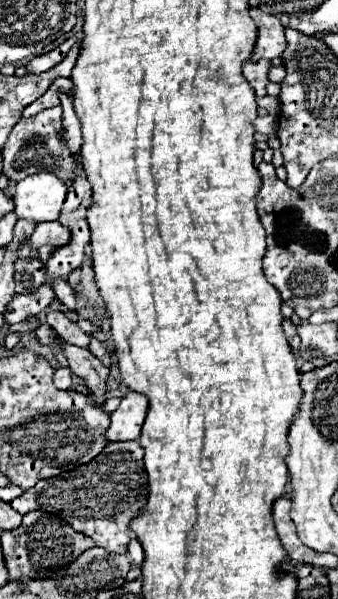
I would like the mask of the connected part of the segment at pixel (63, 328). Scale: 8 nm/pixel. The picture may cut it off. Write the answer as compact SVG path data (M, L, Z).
M49 311L45 315L45 321L71 345L77 345L77 347L87 347L89 345L89 337L87 333L83 333L79 329L79 325L75 321L71 321L63 311Z

